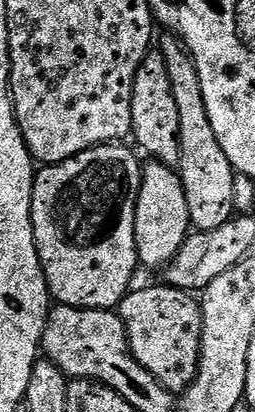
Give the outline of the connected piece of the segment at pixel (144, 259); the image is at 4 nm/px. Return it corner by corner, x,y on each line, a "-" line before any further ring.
144,163
135,215
135,237
140,265
144,269
162,269
170,264
177,250
181,250
190,228
189,206
185,202
185,190
178,171
170,164

